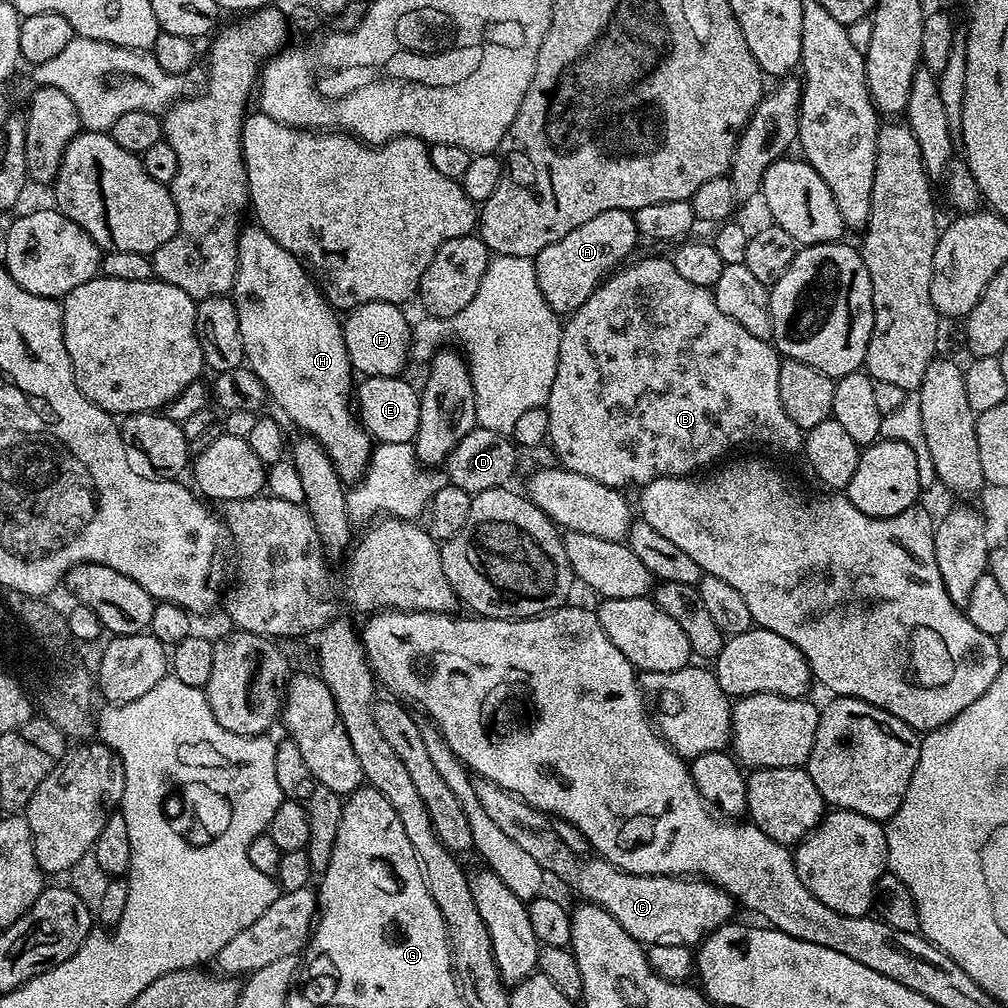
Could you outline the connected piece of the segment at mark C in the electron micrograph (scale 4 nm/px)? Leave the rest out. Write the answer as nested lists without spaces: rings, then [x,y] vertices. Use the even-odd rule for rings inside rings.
[[[489,780],[475,781],[478,802],[483,809],[522,850],[526,850],[544,868],[545,873],[557,876],[564,884],[577,888],[583,899],[589,904],[596,904],[606,910],[641,946],[657,944],[658,946],[676,946],[687,944],[699,945],[708,933],[722,924],[729,923],[738,912],[738,905],[730,893],[722,890],[717,884],[703,878],[692,876],[647,876],[622,872],[612,867],[609,860],[595,854],[589,860],[582,859],[581,853],[570,850],[566,842],[558,838],[552,829],[552,820],[522,798],[507,792]],[[580,860],[584,860],[580,864]]]

